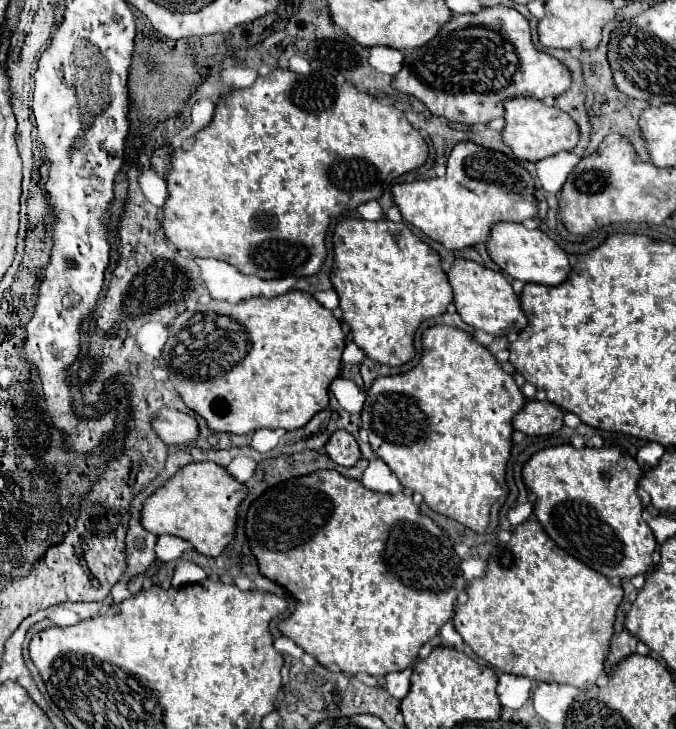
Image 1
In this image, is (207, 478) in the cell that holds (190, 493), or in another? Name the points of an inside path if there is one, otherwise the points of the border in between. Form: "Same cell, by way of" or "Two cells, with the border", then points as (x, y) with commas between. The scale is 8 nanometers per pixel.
Same cell, by way of (195, 482)

